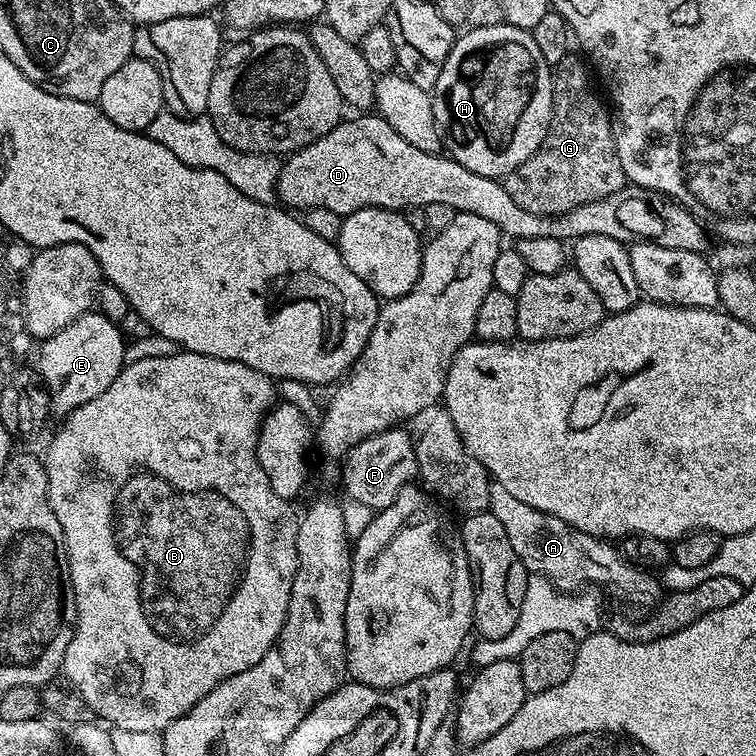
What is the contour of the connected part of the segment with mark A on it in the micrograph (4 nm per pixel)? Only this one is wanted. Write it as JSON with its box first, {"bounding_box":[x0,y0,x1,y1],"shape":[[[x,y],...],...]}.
{"bounding_box":[488,482,662,610],"shape":[[[492,482],[489,486],[489,502],[488,508],[494,514],[494,518],[498,518],[498,522],[502,522],[502,527],[506,530],[506,538],[510,538],[510,546],[514,546],[514,554],[518,554],[518,558],[522,558],[522,562],[528,568],[529,573],[535,574],[537,576],[545,576],[550,583],[555,584],[557,588],[561,590],[571,589],[573,586],[572,580],[576,584],[576,586],[597,586],[603,588],[602,586],[610,586],[616,592],[616,596],[618,599],[622,600],[626,604],[630,604],[632,606],[640,606],[642,608],[648,608],[644,610],[653,609],[661,599],[662,596],[662,586],[659,581],[654,576],[650,576],[651,574],[647,569],[643,567],[639,567],[627,561],[621,554],[621,551],[614,545],[614,547],[610,546],[609,541],[599,540],[597,537],[591,536],[590,534],[586,534],[585,532],[580,532],[577,528],[571,528],[566,522],[562,522],[558,518],[554,518],[550,514],[546,514],[542,510],[534,510],[534,506],[526,506],[526,502],[518,502],[518,498],[514,498],[514,494],[509,494],[506,490],[506,486],[502,486],[501,484]]]}

